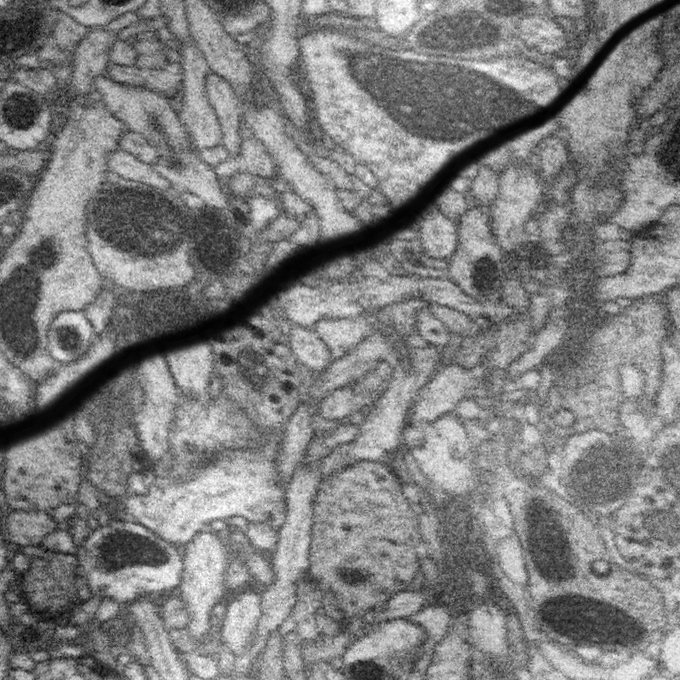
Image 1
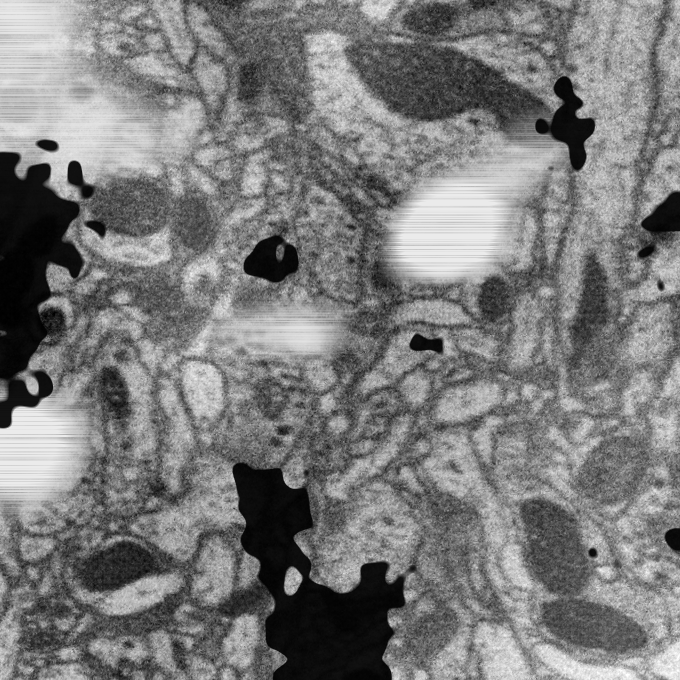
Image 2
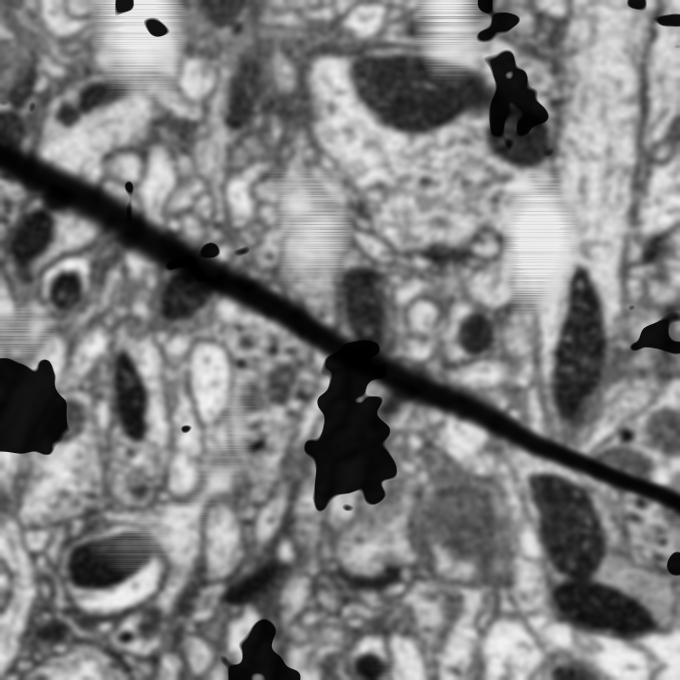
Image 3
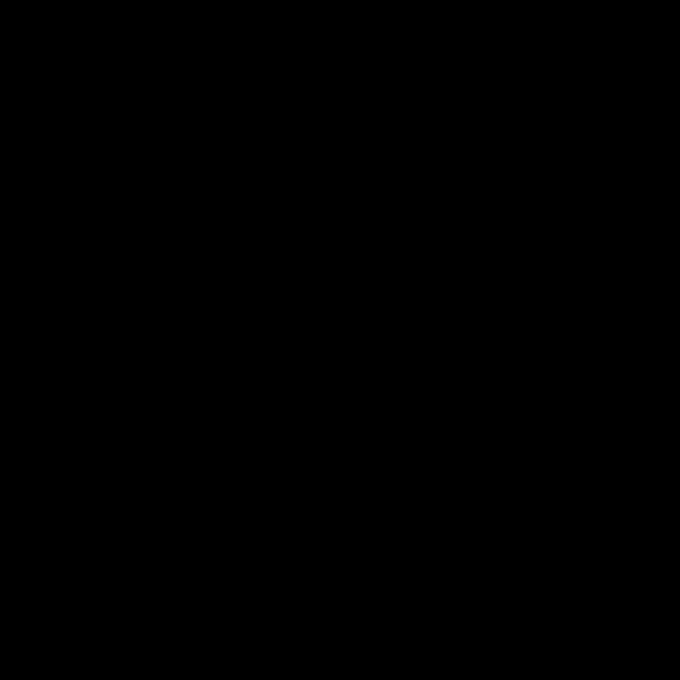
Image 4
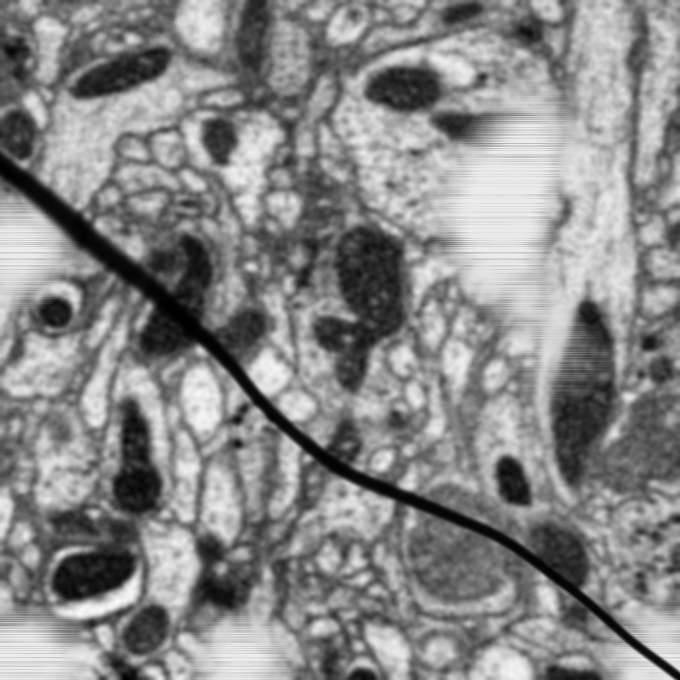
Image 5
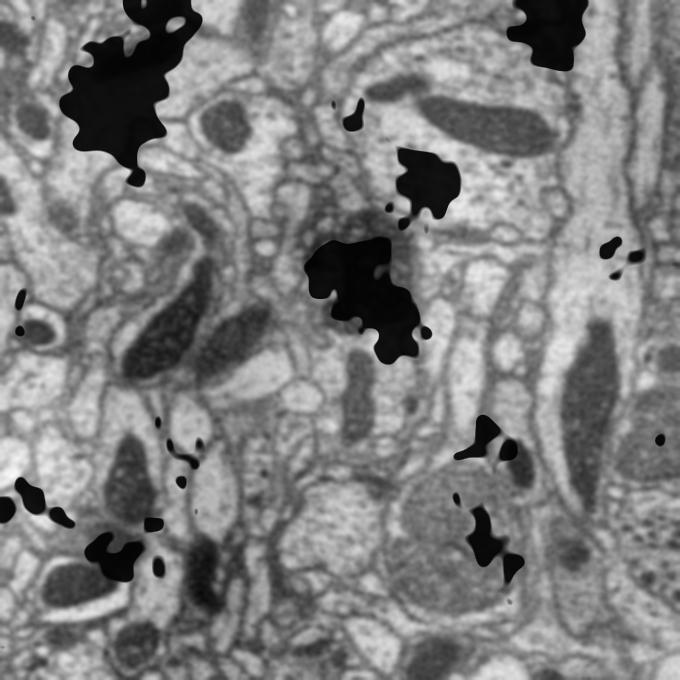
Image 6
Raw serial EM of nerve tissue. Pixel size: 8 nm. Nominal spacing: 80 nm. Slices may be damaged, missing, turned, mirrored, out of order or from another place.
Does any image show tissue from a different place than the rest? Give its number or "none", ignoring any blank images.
none

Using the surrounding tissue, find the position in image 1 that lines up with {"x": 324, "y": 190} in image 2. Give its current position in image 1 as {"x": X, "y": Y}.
{"x": 342, "y": 217}

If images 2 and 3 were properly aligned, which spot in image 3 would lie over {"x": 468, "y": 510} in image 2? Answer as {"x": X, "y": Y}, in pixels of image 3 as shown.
{"x": 481, "y": 486}

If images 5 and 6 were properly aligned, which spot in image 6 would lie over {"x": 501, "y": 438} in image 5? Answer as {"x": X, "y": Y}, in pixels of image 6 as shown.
{"x": 511, "y": 425}

